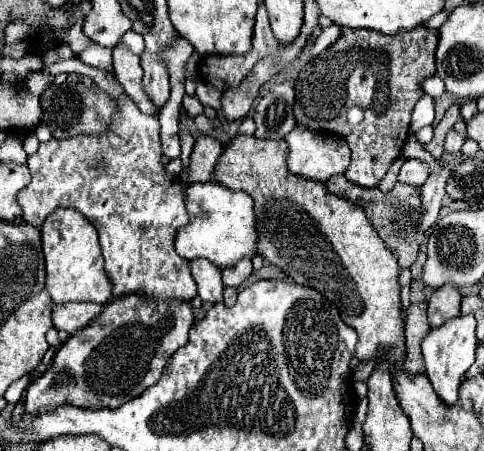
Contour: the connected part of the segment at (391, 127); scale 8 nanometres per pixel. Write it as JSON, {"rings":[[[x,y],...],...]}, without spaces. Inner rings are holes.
{"rings":[[[423,25],[395,35],[383,35],[371,29],[345,27],[339,41],[335,41],[329,49],[325,49],[321,55],[303,65],[299,77],[295,79],[295,105],[293,105],[295,121],[297,125],[309,129],[333,131],[349,143],[349,149],[353,151],[351,165],[345,171],[345,177],[349,181],[361,187],[377,187],[383,175],[387,173],[389,165],[393,163],[393,159],[401,155],[403,143],[409,135],[411,111],[417,99],[423,95],[421,79],[431,77],[435,73],[435,47],[437,47],[437,33]],[[353,105],[359,105],[365,111],[365,119],[359,125],[347,123],[347,111]]]}

